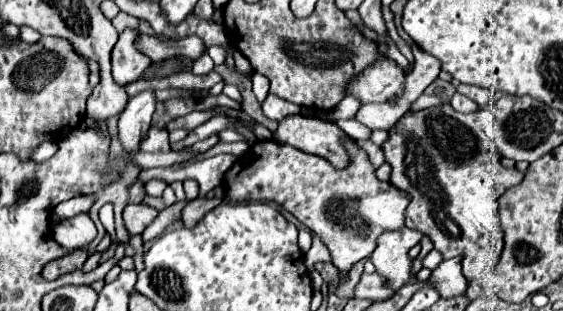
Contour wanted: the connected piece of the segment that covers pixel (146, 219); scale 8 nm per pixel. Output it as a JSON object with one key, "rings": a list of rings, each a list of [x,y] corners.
{"rings":[[[128,204],[124,208],[124,224],[128,228],[128,232],[134,234],[142,234],[144,228],[158,216],[156,208],[150,208],[146,204]]]}

